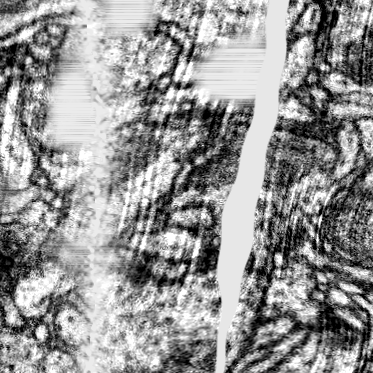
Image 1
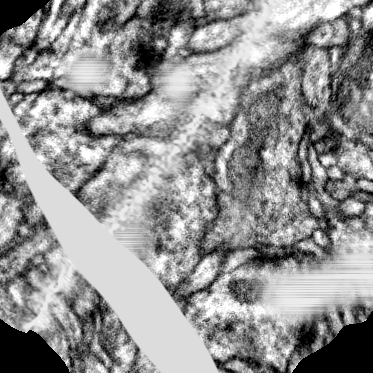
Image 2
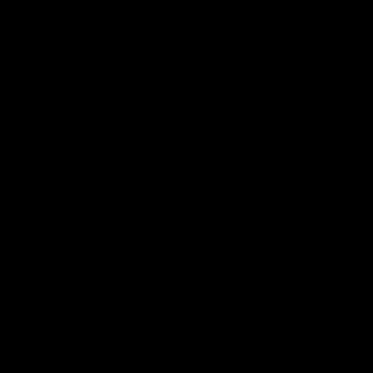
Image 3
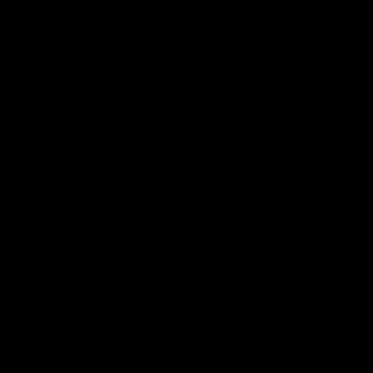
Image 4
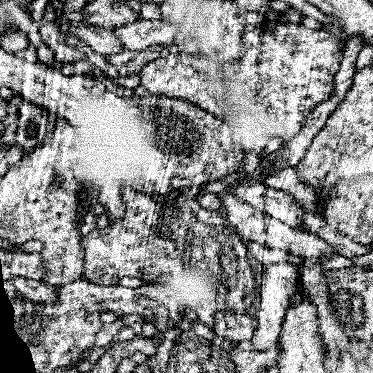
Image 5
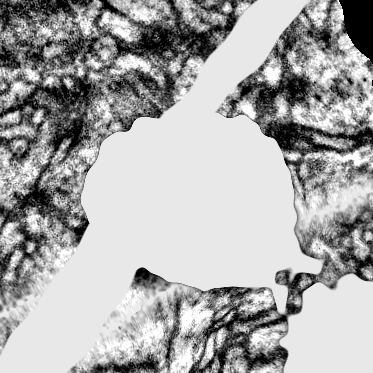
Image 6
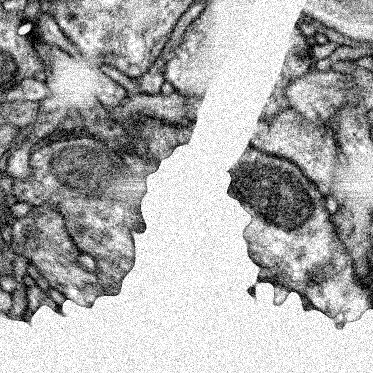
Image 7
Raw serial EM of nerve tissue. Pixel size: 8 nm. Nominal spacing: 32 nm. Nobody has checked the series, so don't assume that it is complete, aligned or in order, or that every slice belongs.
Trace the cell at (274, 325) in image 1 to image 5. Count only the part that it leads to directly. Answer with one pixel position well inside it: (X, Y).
(35, 291)

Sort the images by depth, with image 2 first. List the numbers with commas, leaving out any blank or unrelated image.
2, 6, 5, 7, 1

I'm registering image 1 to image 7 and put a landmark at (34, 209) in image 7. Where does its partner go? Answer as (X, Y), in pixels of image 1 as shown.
(305, 219)

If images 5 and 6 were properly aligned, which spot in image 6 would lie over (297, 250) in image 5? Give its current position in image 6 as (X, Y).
(205, 40)

